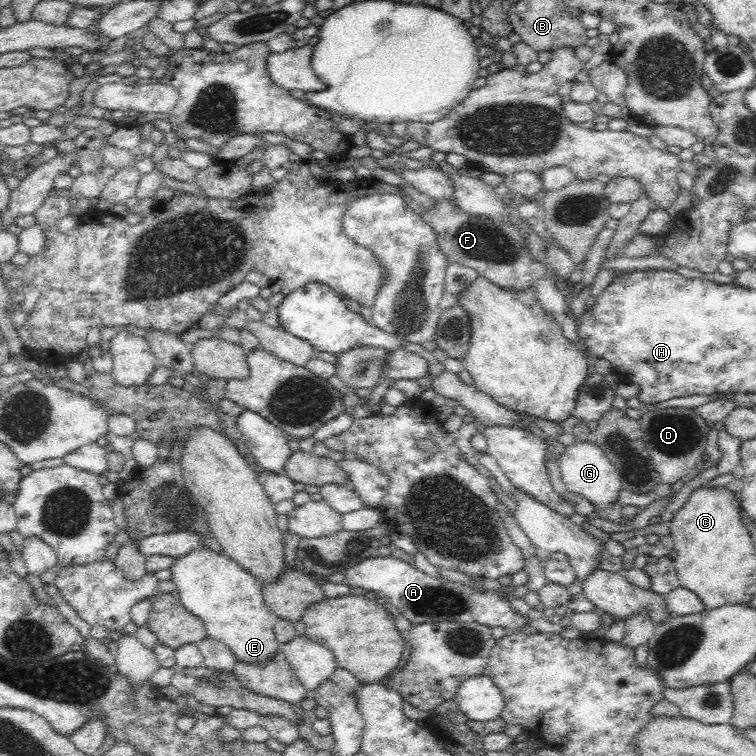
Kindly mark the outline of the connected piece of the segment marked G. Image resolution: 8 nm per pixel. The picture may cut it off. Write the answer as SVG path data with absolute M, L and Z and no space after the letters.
M592 439L576 441L566 446L558 459L561 478L569 491L584 496L596 509L613 508L623 489L622 477L604 451Z

